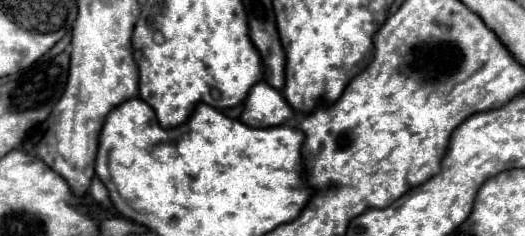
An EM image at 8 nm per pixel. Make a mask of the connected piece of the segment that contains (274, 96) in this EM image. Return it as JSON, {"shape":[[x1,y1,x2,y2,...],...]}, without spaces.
{"shape":[[267,82,255,84,251,88,245,108,241,114,241,122,253,128,265,128,265,126,279,126,291,120,293,108,283,100,281,92]]}

